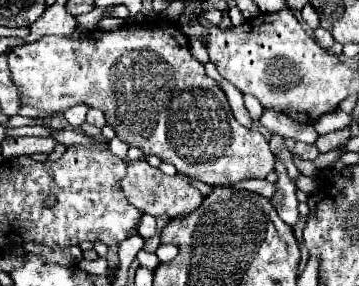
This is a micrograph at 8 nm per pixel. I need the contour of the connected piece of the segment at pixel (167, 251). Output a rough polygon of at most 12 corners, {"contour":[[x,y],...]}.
{"contour":[[171,244],[157,248],[157,258],[161,262],[171,262],[179,248]]}

